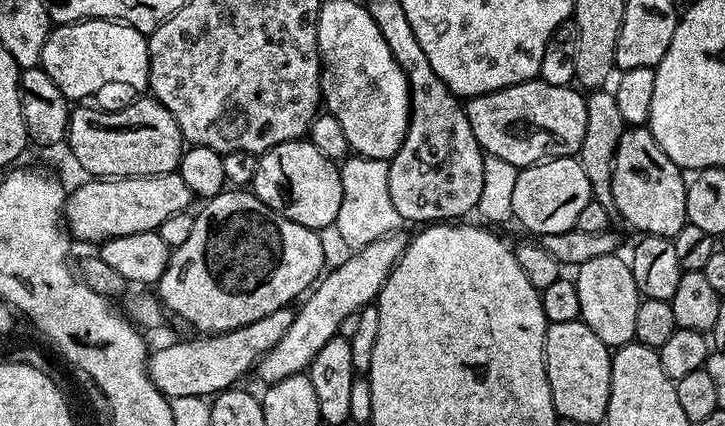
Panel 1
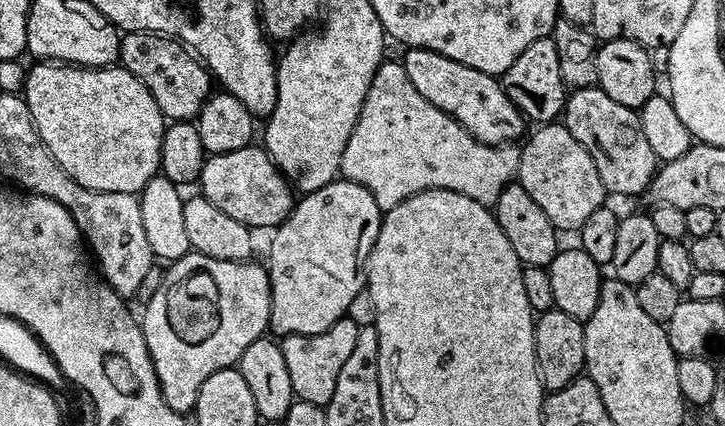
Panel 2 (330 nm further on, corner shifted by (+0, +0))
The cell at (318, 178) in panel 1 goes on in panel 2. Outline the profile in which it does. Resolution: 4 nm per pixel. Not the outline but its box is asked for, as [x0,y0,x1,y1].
[198,146,294,230]

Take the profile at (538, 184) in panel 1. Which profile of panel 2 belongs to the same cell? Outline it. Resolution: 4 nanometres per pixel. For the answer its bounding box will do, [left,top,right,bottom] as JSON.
[518,122,606,233]

